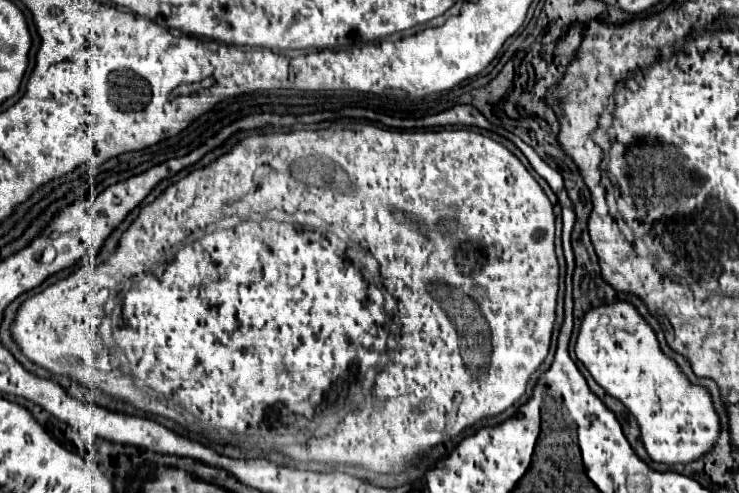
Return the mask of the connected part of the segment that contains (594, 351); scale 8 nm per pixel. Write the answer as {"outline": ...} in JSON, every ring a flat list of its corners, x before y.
{"outline":[[621,300,587,310,575,354,595,382,635,416,653,462,689,464,711,454,721,434,721,422,709,390,689,382,679,364,661,352,655,330,631,302]]}

